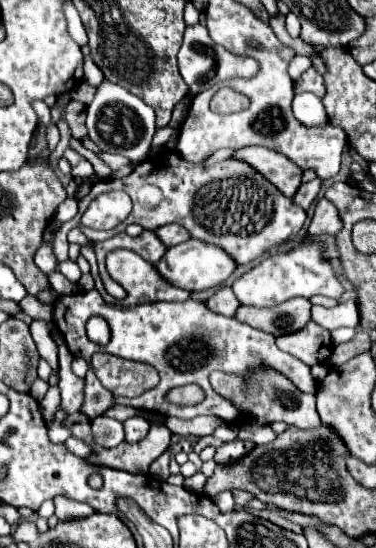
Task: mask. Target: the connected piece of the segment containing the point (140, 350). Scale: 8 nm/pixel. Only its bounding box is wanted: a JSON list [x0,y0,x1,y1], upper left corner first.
[52,289,318,423]

